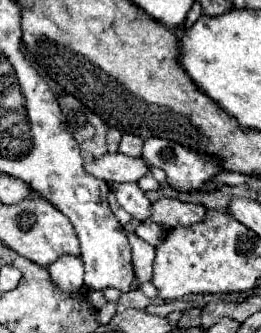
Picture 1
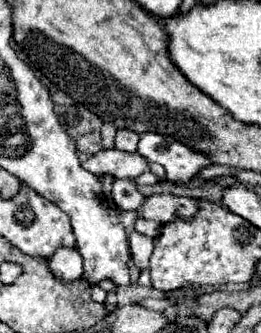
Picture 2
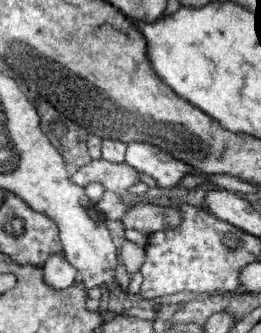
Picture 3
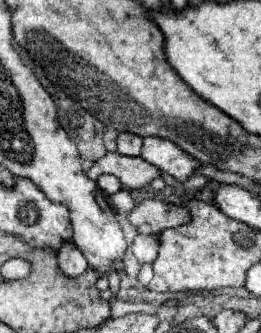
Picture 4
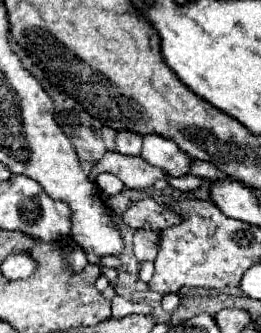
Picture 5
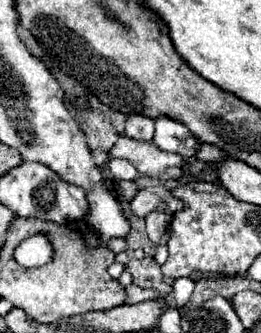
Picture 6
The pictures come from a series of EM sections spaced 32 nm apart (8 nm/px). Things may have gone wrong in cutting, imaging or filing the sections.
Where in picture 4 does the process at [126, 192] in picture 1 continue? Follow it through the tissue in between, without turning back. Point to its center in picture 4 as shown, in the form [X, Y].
[122, 202]

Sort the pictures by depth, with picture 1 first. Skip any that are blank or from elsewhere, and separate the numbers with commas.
1, 2, 3, 4, 5, 6

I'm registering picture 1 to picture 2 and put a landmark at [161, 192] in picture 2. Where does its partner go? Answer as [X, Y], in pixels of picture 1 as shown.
[164, 198]

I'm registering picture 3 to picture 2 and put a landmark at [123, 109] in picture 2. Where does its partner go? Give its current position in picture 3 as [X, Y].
[110, 120]

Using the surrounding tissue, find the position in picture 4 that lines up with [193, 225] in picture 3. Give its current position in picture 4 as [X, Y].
[206, 223]

